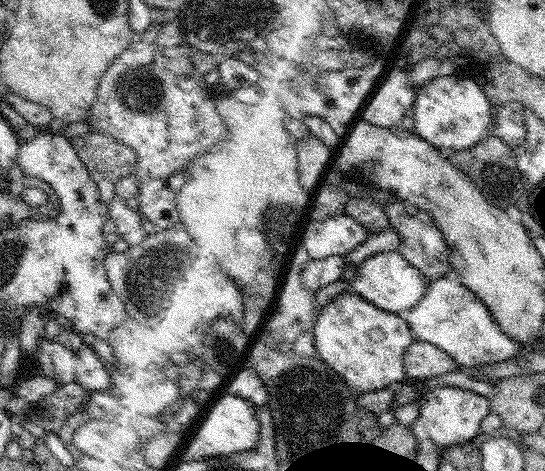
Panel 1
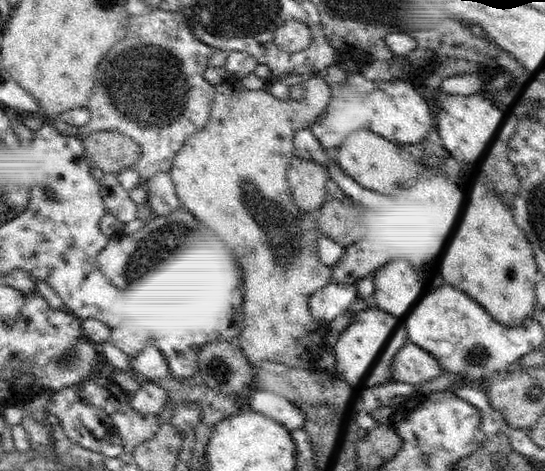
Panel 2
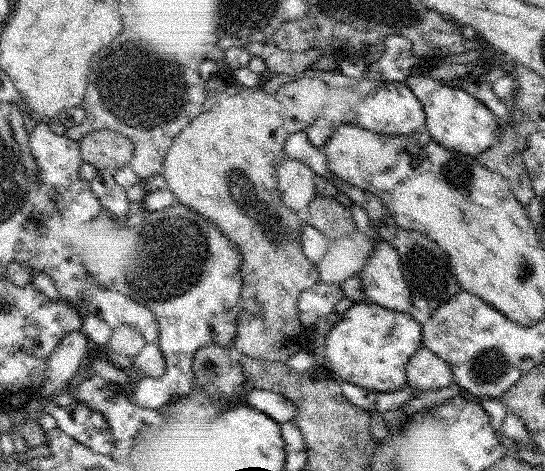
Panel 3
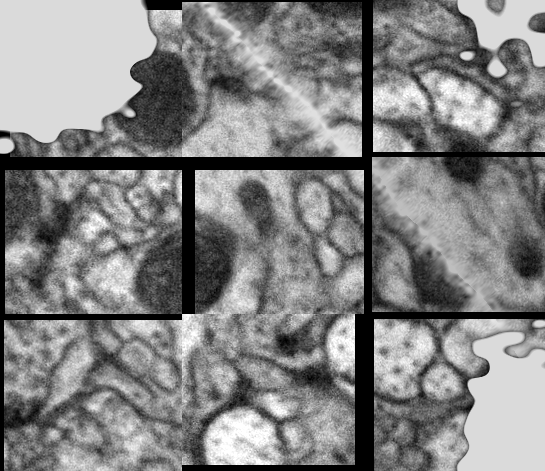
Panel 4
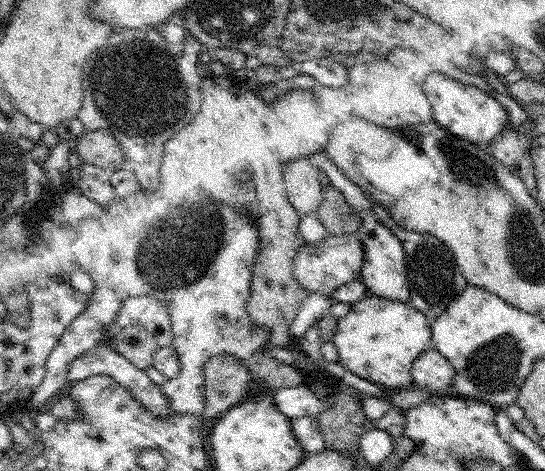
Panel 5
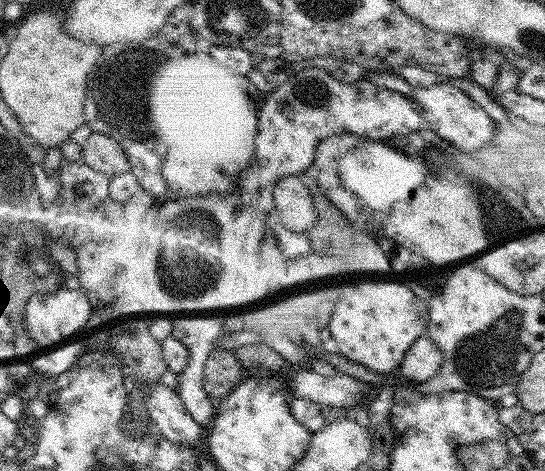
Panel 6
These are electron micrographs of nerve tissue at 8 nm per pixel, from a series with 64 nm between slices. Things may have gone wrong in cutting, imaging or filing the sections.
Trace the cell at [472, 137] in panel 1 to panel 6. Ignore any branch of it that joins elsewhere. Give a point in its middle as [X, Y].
[451, 112]

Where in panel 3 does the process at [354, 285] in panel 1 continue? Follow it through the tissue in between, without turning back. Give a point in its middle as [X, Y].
[382, 281]

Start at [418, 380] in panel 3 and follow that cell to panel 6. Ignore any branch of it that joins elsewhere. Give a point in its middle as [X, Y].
[425, 358]

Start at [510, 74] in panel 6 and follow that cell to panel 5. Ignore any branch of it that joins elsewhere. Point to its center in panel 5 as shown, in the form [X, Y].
[528, 90]

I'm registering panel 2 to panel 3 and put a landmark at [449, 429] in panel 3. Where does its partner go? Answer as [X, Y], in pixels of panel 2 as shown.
[433, 422]

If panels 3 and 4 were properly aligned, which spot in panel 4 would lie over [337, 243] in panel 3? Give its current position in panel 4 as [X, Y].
[355, 261]

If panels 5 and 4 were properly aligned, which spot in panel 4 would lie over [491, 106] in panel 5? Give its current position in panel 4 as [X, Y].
[490, 97]

